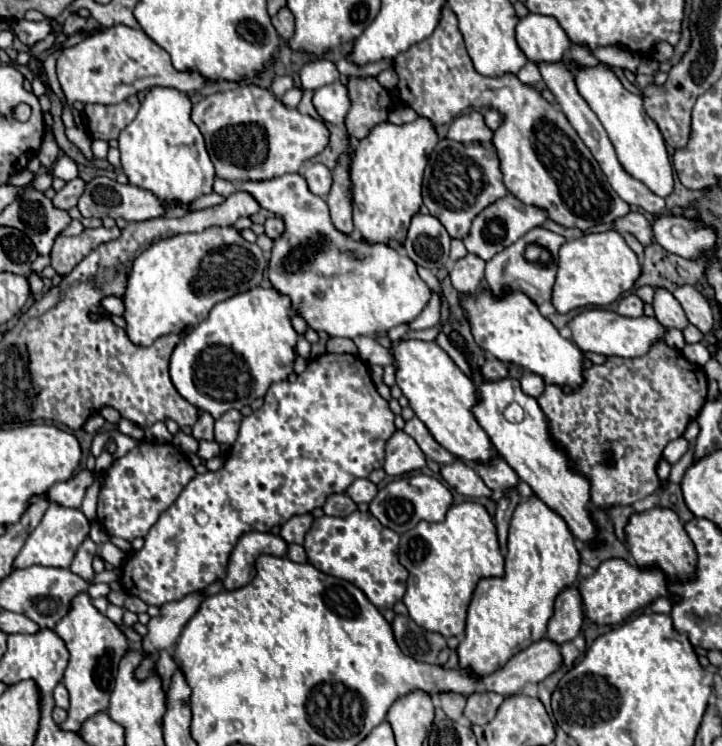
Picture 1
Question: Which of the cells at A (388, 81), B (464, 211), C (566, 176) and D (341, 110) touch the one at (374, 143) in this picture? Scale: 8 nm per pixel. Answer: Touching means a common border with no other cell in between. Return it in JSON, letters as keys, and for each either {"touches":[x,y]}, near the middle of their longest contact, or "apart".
{"A":"apart","B":{"touches":[423,173]},"C":{"touches":[372,128]},"D":"apart"}

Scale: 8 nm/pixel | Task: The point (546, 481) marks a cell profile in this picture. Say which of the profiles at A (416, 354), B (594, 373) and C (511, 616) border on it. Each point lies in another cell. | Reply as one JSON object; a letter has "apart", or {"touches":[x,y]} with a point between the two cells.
{"A":{"touches":[476,417]},"B":{"touches":[563,450]},"C":{"touches":[555,512]}}

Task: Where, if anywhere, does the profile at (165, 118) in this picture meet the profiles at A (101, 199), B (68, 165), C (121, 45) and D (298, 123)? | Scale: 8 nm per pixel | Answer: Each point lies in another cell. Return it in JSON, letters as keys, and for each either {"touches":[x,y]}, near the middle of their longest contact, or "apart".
{"A":{"touches":[150,192]},"B":"apart","C":{"touches":[165,86]},"D":{"touches":[203,139]}}

